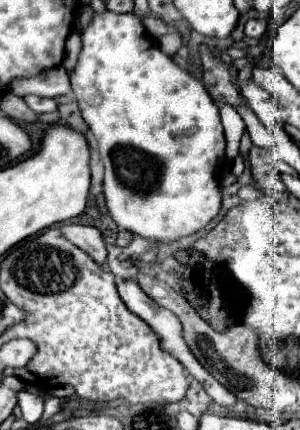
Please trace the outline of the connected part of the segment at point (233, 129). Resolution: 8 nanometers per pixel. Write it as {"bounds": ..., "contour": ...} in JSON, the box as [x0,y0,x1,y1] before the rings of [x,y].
{"bounds":[218,104,246,162],"contour":[[[218,104],[218,108],[220,108],[224,132],[226,132],[226,158],[228,158],[228,162],[232,162],[238,156],[238,144],[246,130],[246,124],[232,106]]]}

